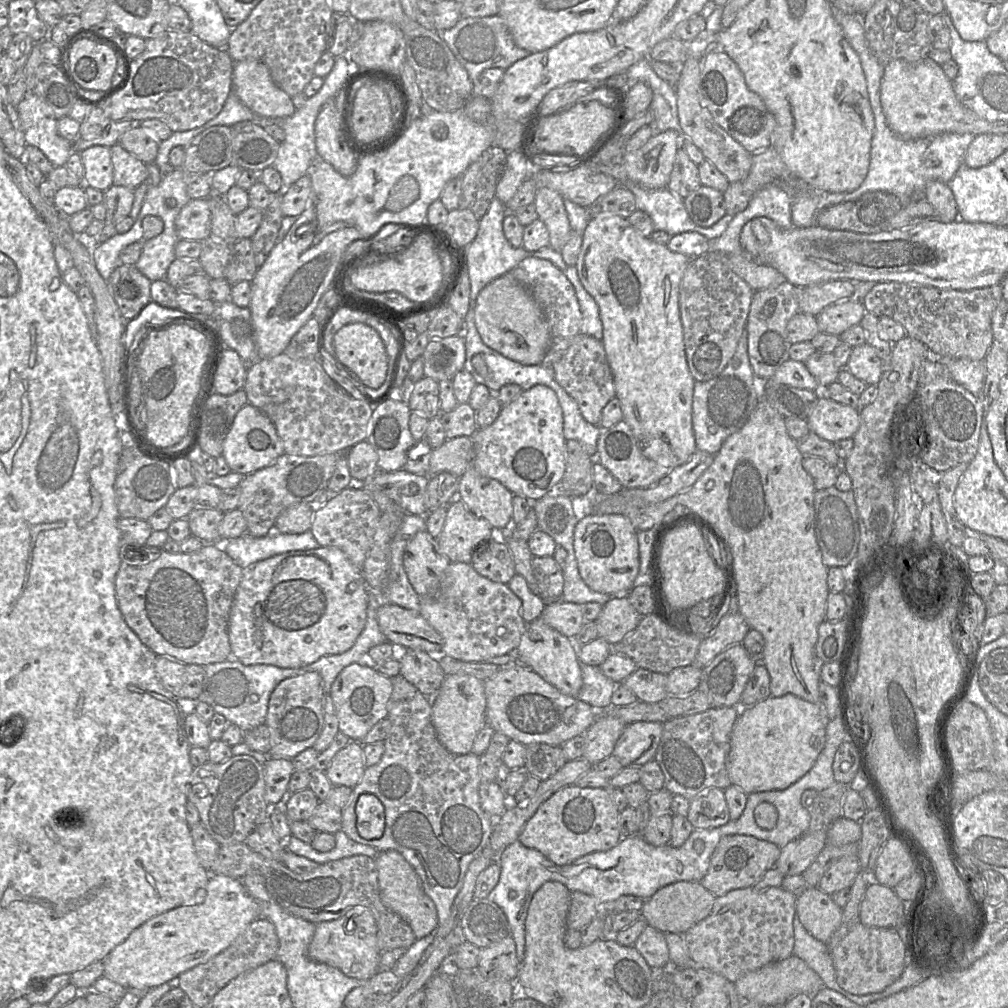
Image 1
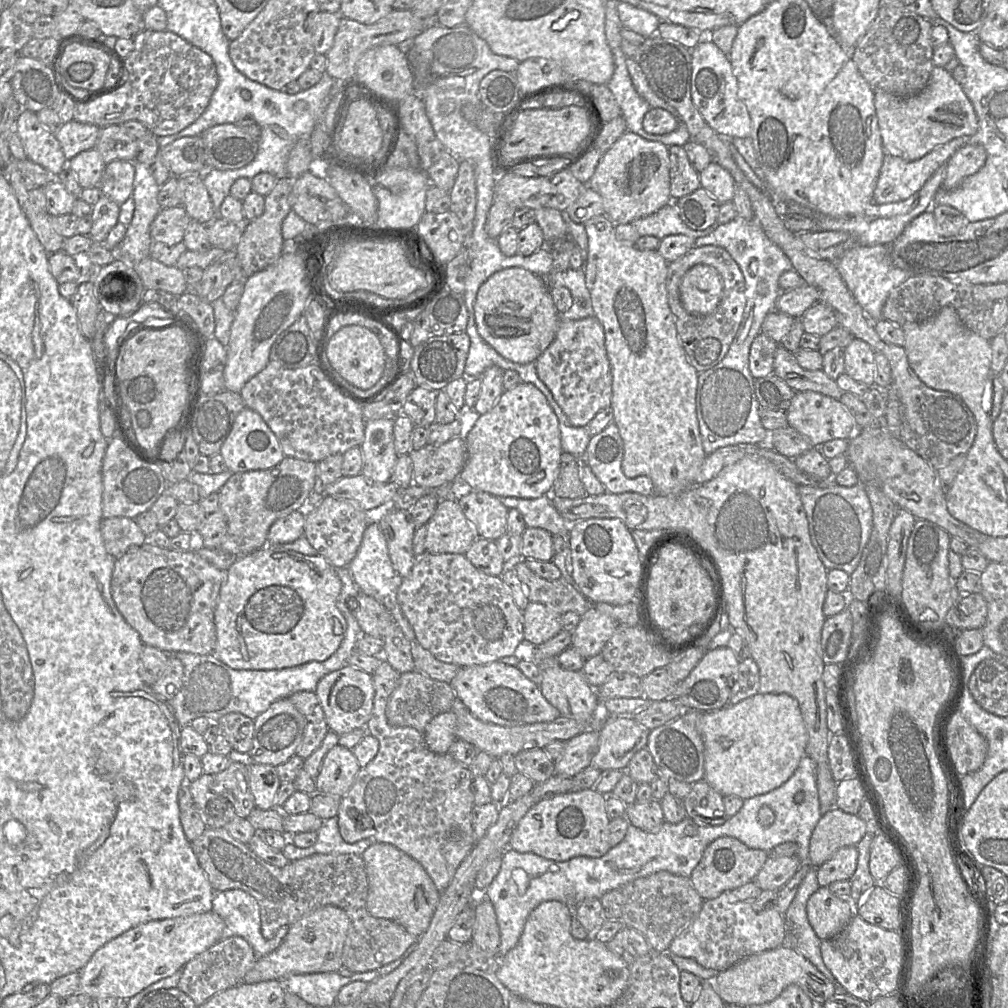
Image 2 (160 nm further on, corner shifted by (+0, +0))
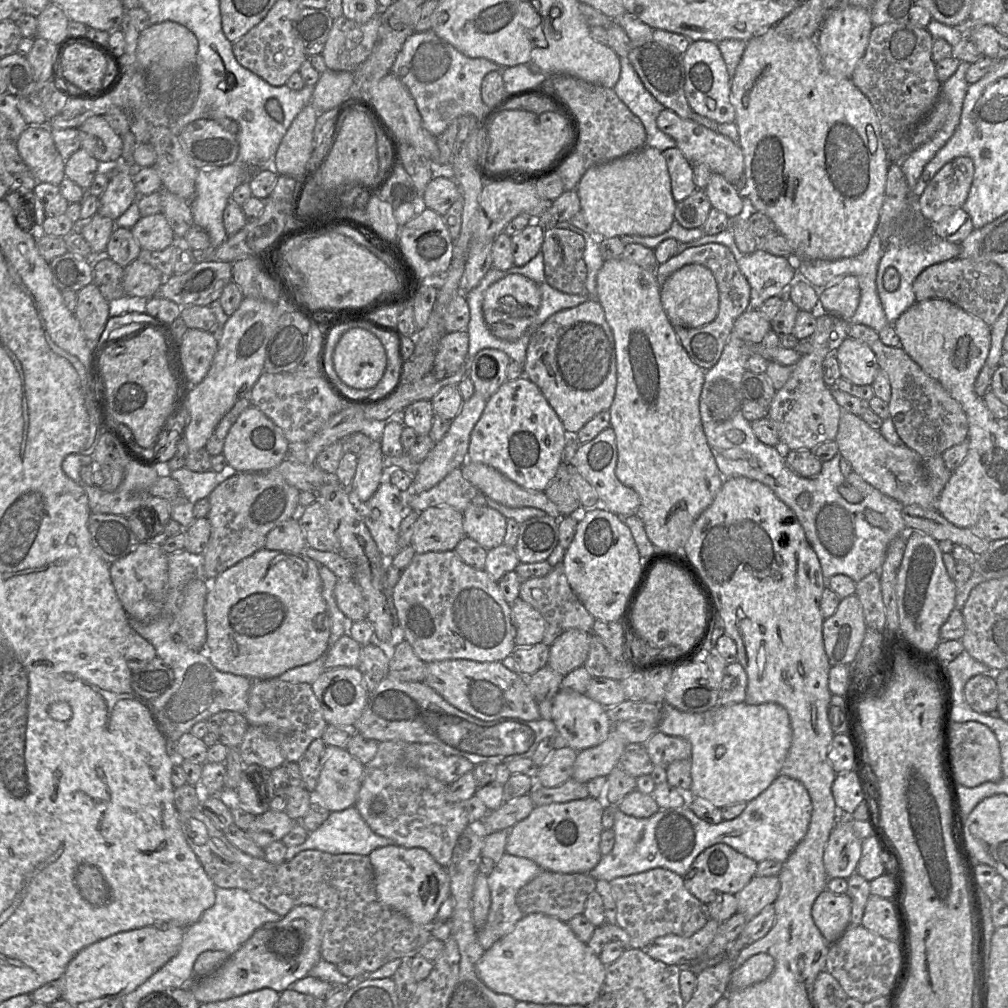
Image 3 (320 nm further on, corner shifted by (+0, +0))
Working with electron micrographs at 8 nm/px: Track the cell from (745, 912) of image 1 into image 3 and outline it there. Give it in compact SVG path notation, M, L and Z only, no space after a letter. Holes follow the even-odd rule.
M709 919L705 926L690 937L666 935L642 949L652 959L668 965L685 967L699 961L712 943L720 923Z

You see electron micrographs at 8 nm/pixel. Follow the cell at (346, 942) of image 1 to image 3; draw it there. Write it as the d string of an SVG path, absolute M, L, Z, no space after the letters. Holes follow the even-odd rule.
M311 905L293 907L280 920L265 923L258 928L215 972L194 978L185 986L200 1003L225 1000L265 987L282 992L305 977L322 958L323 914L321 909Z

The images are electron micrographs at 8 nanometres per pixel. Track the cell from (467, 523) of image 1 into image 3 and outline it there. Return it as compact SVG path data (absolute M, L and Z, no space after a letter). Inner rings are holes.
M433 506L419 512L411 546L416 554L453 551L465 537L463 513L447 506Z

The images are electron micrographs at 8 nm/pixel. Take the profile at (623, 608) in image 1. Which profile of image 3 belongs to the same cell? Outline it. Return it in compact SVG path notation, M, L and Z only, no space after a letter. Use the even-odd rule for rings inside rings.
M568 629L550 645L547 666L562 676L584 665L590 644L590 632Z

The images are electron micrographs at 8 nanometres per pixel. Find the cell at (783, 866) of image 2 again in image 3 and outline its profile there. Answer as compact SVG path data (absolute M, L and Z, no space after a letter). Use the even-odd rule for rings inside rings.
M777 875L758 877L754 876L752 880L737 894L737 912L745 915L747 918L753 918L761 910L773 904L780 891L780 880Z

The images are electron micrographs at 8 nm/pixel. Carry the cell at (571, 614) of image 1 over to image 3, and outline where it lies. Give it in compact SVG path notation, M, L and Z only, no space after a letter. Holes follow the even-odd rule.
M520 597L511 604L511 621L515 627L516 647L532 646L542 642L548 623L535 608Z

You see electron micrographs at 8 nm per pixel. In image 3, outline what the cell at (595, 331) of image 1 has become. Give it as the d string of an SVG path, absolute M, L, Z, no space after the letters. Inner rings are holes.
M547 282L539 284L541 292L541 303L534 316L534 321L527 328L526 332L532 332L544 323L554 313L573 308L589 299L586 294L567 294L551 287Z

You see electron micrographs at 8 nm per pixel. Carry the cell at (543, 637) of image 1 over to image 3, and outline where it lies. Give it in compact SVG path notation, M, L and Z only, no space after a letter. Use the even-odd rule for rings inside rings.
M560 689L552 699L552 722L557 734L564 740L566 746L576 752L598 746L607 739L613 723L608 719L605 711L606 708L586 694L574 691Z

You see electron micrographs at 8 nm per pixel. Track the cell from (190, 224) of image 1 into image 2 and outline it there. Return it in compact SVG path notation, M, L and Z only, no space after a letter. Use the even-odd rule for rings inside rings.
M183 206L162 209L150 226L153 242L163 242L169 246L182 242L190 220Z

